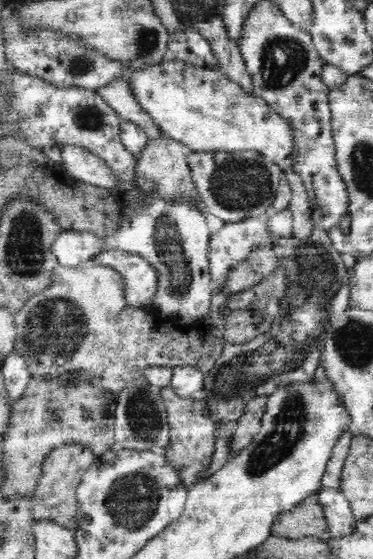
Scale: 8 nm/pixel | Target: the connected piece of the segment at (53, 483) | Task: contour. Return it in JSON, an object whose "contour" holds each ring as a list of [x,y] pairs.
{"contour":[[[83,443],[63,444],[54,448],[43,462],[42,476],[32,499],[32,518],[34,521],[53,521],[75,530],[77,526],[78,497],[76,490],[83,474],[97,463],[96,454]]]}

